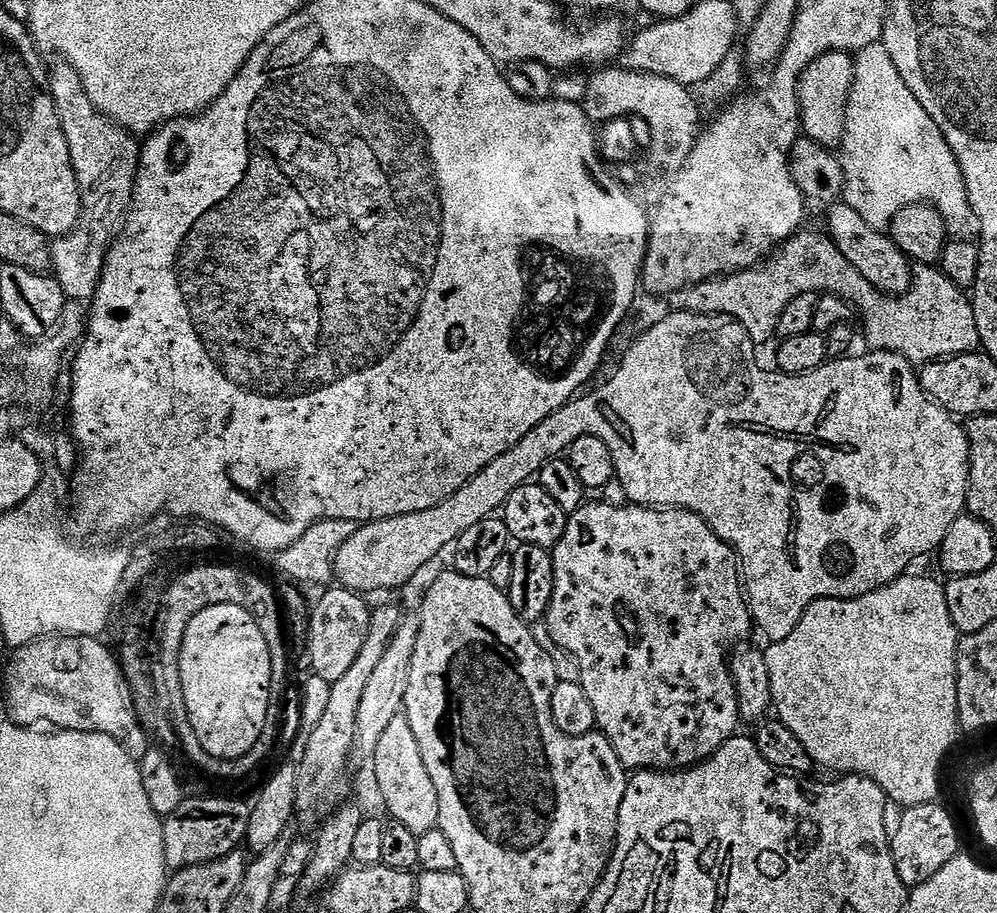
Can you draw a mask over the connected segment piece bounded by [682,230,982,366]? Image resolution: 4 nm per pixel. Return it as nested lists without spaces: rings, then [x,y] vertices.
[[[801,231],[783,245],[773,268],[710,280],[688,289],[682,300],[688,303],[692,312],[713,312],[716,316],[736,320],[732,322],[748,331],[748,339],[753,345],[768,344],[777,338],[779,320],[794,298],[804,294],[827,294],[839,296],[859,315],[861,312],[864,336],[875,353],[897,355],[913,366],[923,366],[950,357],[975,355],[981,349],[972,301],[941,269],[916,264],[912,271],[914,302],[908,308],[902,308],[901,299],[886,296],[877,285],[866,282],[827,235],[815,236],[808,231]]]

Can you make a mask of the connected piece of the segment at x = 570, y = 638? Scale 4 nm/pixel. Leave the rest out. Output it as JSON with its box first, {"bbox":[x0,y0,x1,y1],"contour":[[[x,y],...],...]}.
{"bbox":[546,504,754,772],"contour":[[[600,504],[597,508],[585,507],[575,513],[567,532],[554,549],[552,569],[556,577],[546,625],[548,624],[548,632],[552,635],[553,642],[576,659],[576,664],[580,667],[578,682],[586,690],[586,698],[590,698],[590,703],[594,705],[597,729],[614,746],[625,769],[654,772],[687,770],[697,764],[703,764],[727,740],[737,735],[736,724],[739,725],[741,719],[736,687],[732,681],[730,657],[741,647],[739,644],[754,632],[752,609],[742,587],[742,569],[736,553],[725,540],[718,539],[712,533],[712,527],[701,516],[683,510],[653,510],[648,506],[627,507],[615,508],[612,504]]]}

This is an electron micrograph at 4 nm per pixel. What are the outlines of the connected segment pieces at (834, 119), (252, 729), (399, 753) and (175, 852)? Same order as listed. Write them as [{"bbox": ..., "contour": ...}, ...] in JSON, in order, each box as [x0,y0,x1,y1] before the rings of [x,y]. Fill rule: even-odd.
[{"bbox":[800,52,856,149],"contour":[[[828,52],[825,56],[819,56],[800,78],[800,122],[802,132],[807,139],[818,142],[824,148],[839,149],[844,143],[844,127],[848,119],[848,99],[854,86],[854,74],[856,73],[856,61],[846,52]]]},{"bbox":[179,604,274,762],"contour":[[[225,604],[208,606],[188,623],[188,629],[184,631],[184,641],[182,642],[179,653],[182,694],[186,702],[190,726],[194,726],[194,734],[196,735],[197,742],[205,748],[216,762],[240,762],[244,760],[242,759],[243,756],[247,756],[247,758],[251,757],[263,738],[267,726],[268,712],[274,708],[274,702],[272,702],[272,695],[274,695],[272,686],[272,652],[266,646],[266,638],[262,634],[262,630],[256,625],[254,617],[246,610],[242,610],[242,606],[226,606]]]},{"bbox":[376,715,440,834],"contour":[[[407,715],[396,716],[377,740],[380,741],[376,744],[376,784],[393,816],[391,819],[417,834],[433,831],[440,823],[438,790],[434,790],[434,782],[426,774],[426,762],[422,762],[422,750],[418,750],[418,738],[410,730]]]},{"bbox":[164,800,249,870],"contour":[[[196,800],[193,812],[181,811],[164,820],[166,862],[169,869],[179,870],[222,860],[237,851],[245,843],[249,809],[240,804],[227,804],[224,800]]]}]

